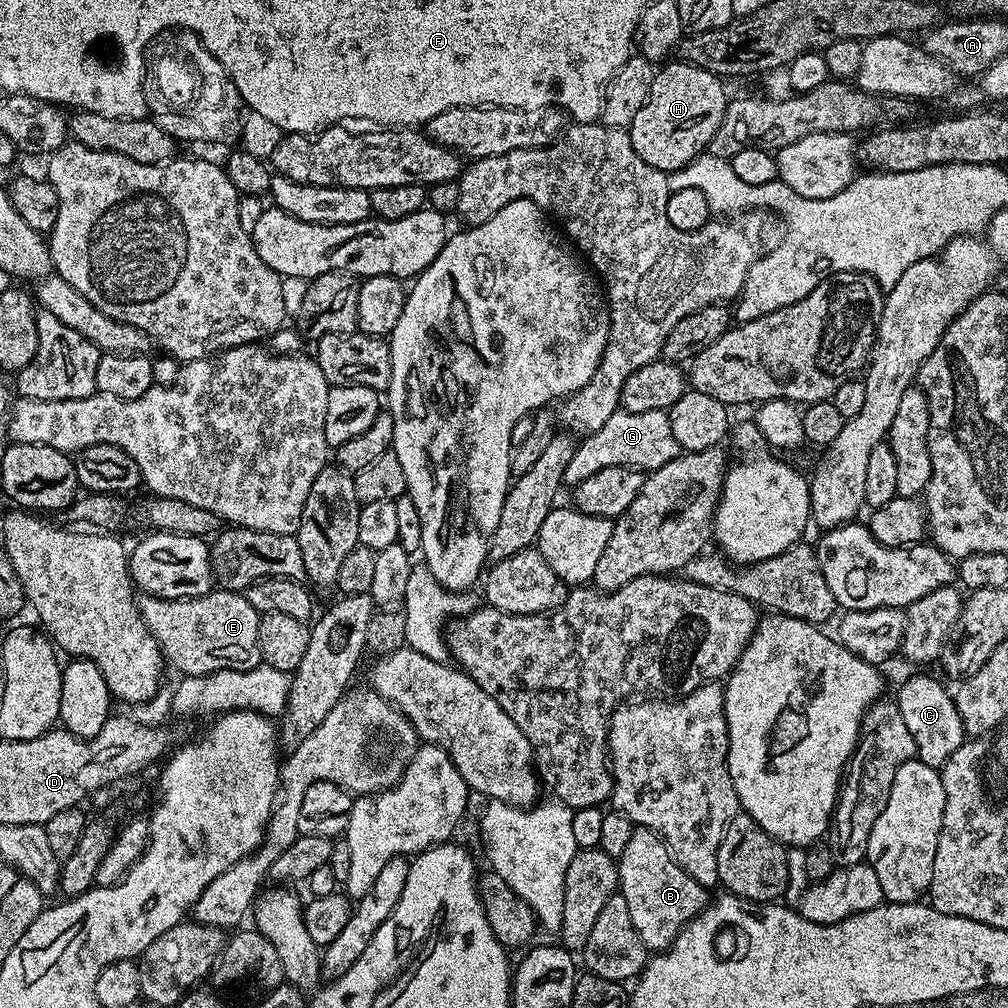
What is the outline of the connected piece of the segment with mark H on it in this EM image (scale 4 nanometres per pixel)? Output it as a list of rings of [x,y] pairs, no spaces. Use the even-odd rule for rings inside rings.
[[[672,63],[657,71],[642,110],[634,114],[634,122],[627,129],[638,158],[665,174],[687,169],[695,161],[692,159],[707,149],[730,103],[721,77],[693,64]]]

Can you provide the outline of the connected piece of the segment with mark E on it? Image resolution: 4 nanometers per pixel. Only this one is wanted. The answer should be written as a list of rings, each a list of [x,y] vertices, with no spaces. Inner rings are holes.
[[[213,590],[205,596],[189,600],[163,600],[157,596],[141,595],[138,600],[140,616],[152,637],[158,642],[165,661],[180,671],[181,677],[205,676],[218,670],[250,670],[257,668],[260,659],[261,613],[250,606],[247,595],[240,590]]]

